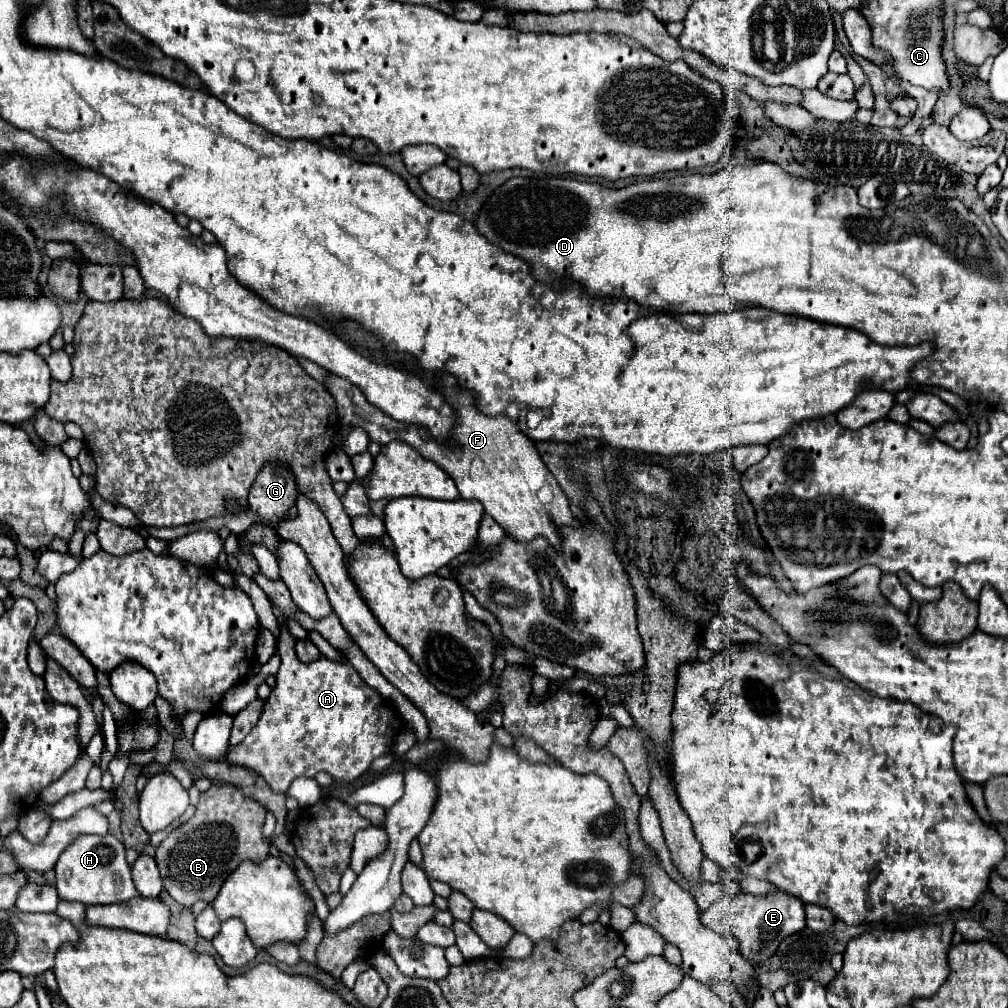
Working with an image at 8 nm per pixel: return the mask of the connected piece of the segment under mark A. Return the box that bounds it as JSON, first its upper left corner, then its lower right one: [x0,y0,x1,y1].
[228,627,404,793]

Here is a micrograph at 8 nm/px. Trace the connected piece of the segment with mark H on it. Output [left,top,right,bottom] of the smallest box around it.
[56,835,138,905]

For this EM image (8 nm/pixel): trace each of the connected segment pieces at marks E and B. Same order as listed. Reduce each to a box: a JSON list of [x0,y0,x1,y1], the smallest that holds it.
[[700,889,806,965],[156,785,270,907]]

